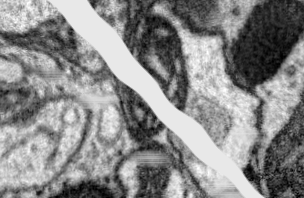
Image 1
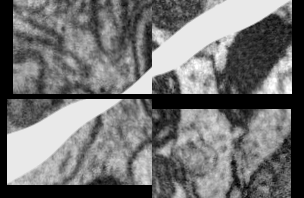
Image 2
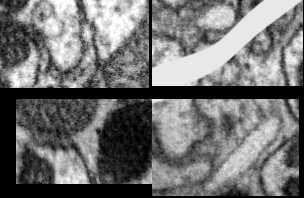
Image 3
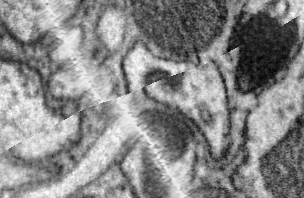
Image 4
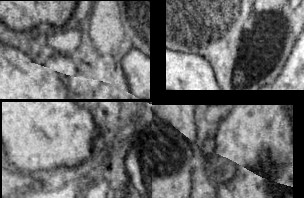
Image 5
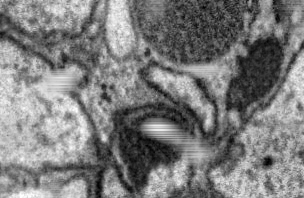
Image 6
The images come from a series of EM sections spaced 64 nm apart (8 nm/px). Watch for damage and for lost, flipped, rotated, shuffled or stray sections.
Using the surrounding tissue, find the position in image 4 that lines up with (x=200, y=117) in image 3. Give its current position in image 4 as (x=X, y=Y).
(x=43, y=121)

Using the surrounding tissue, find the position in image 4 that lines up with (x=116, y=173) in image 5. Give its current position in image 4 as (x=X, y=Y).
(x=114, y=168)

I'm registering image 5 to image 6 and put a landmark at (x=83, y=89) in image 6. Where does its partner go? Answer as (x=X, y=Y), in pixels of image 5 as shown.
(x=93, y=94)

